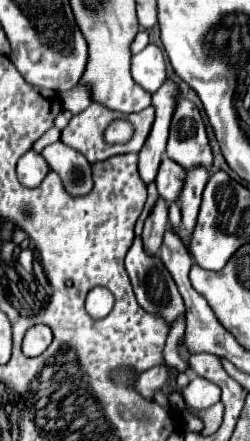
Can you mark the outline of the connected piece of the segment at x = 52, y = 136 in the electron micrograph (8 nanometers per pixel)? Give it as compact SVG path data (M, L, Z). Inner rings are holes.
M51 128L51 130L47 130L37 142L35 142L35 146L33 146L33 150L35 152L43 152L43 148L45 146L49 146L49 144L53 144L53 142L57 142L61 138L61 130L57 130L57 128Z

